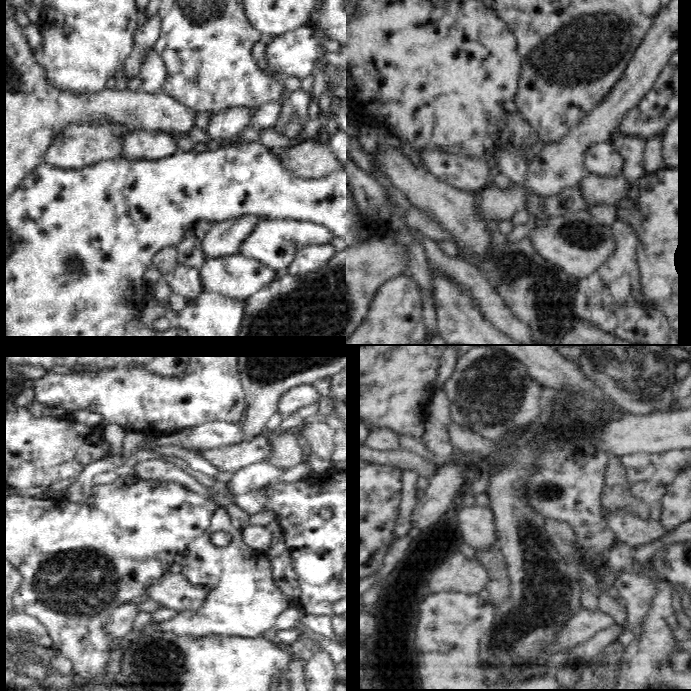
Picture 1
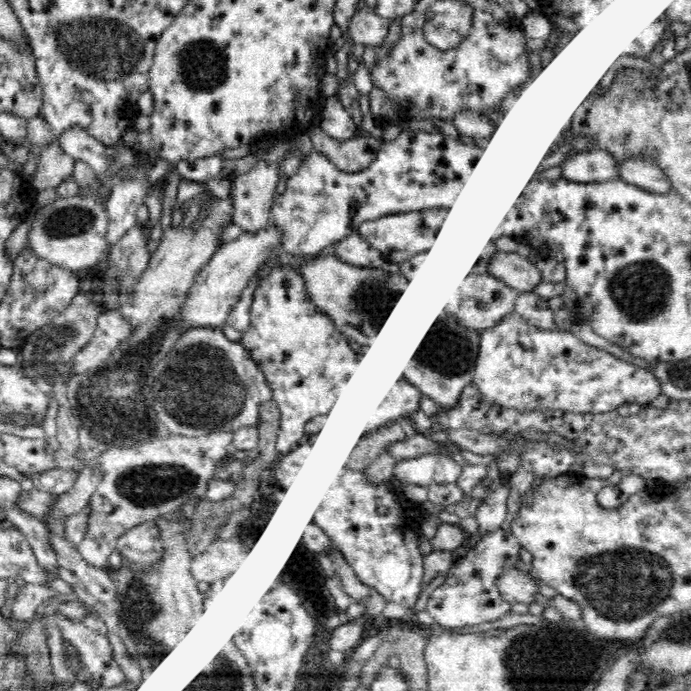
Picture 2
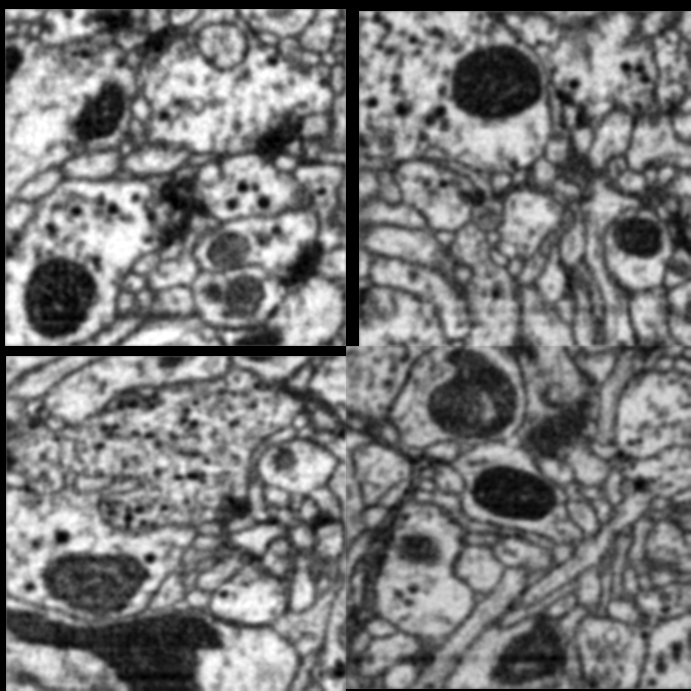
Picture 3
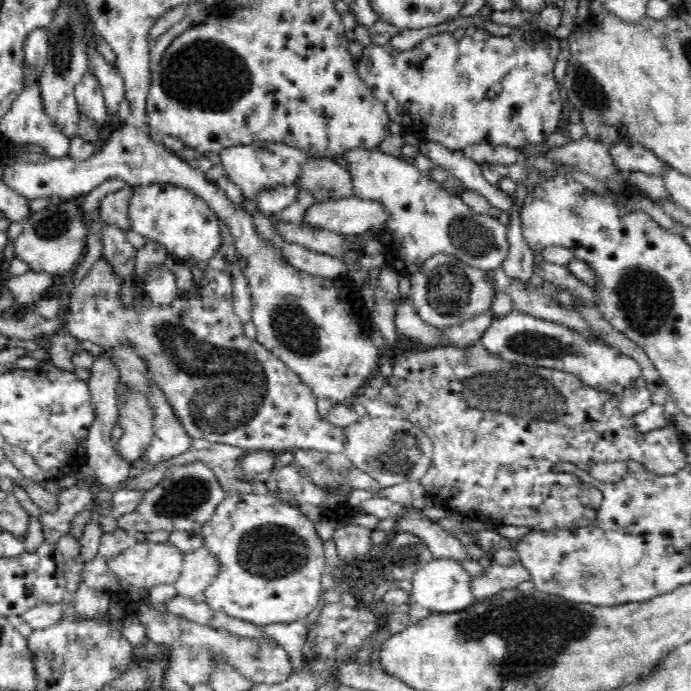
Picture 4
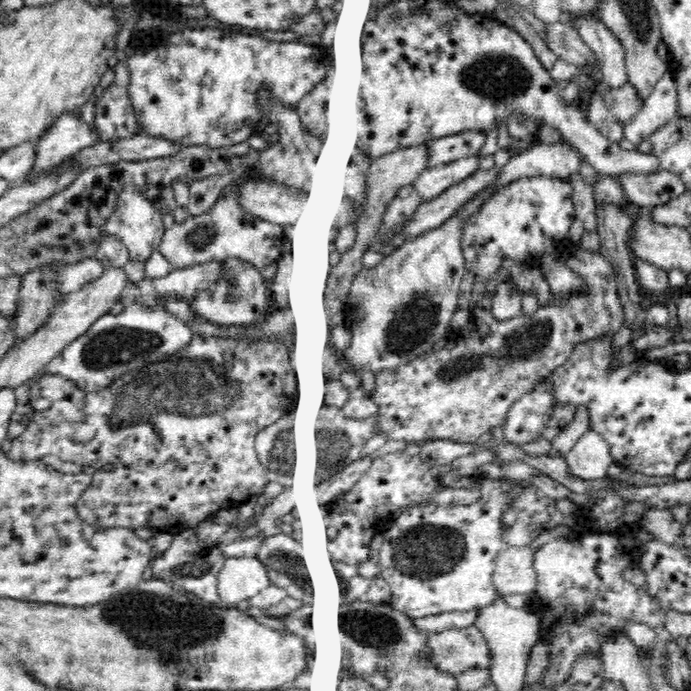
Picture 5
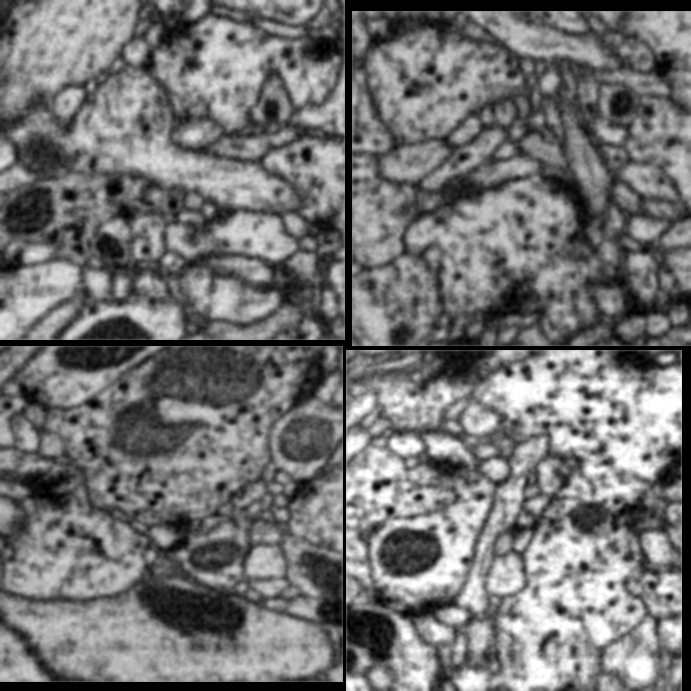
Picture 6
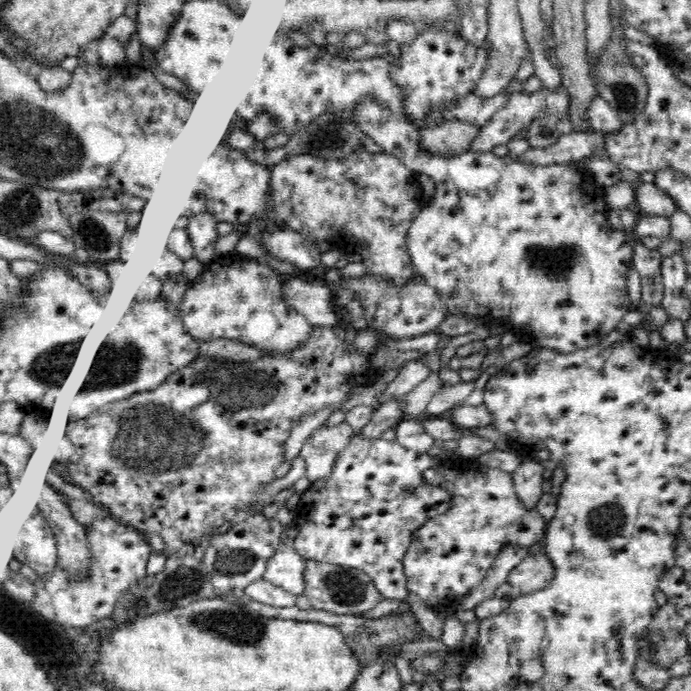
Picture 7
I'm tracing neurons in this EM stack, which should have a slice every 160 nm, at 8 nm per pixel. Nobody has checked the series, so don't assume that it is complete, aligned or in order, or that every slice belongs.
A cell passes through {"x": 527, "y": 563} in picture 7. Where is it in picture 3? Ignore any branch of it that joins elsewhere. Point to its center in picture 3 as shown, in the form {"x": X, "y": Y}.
{"x": 477, "y": 567}

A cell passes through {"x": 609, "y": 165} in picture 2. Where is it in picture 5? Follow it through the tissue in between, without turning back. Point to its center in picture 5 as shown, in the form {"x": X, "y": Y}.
{"x": 11, "y": 167}

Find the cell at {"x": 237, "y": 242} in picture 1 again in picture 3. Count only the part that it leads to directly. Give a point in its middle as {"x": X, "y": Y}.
{"x": 182, "y": 272}

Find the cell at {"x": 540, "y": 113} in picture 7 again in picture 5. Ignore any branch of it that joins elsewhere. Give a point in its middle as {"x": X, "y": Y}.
{"x": 434, "y": 182}

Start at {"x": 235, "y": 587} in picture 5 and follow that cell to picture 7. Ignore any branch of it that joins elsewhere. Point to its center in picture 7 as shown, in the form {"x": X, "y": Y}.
{"x": 285, "y": 568}

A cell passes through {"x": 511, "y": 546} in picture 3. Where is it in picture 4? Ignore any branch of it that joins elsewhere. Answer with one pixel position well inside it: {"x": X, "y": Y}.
{"x": 148, "y": 565}

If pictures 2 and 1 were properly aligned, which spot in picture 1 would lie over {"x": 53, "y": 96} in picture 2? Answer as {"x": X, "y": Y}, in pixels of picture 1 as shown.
{"x": 619, "y": 97}

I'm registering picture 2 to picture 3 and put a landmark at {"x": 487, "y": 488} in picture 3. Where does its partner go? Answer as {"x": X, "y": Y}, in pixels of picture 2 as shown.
{"x": 189, "y": 480}

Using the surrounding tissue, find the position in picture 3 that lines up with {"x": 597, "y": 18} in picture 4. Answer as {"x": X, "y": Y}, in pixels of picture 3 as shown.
{"x": 98, "y": 26}

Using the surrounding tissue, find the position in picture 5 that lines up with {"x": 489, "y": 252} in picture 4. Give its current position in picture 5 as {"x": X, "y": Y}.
{"x": 188, "y": 251}

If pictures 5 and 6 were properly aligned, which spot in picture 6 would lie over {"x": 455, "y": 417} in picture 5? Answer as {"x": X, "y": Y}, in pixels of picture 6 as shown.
{"x": 430, "y": 420}

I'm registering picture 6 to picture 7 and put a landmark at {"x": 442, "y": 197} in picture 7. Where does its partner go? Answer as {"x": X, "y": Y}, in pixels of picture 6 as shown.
{"x": 431, "y": 199}

